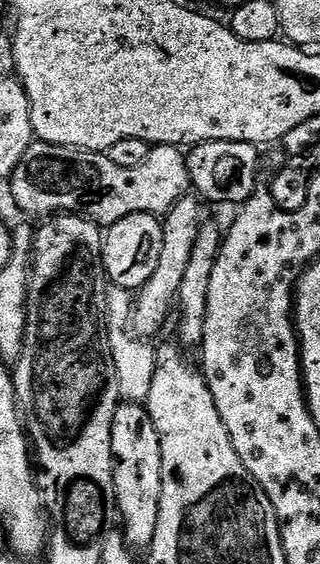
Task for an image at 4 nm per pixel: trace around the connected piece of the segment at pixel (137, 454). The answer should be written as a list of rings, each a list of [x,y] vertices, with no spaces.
[[[122,401],[114,412],[111,428],[111,452],[115,496],[120,521],[125,521],[123,533],[130,546],[148,548],[155,536],[155,524],[159,520],[159,496],[163,488],[163,460],[159,432],[151,420],[148,409],[142,403]]]

